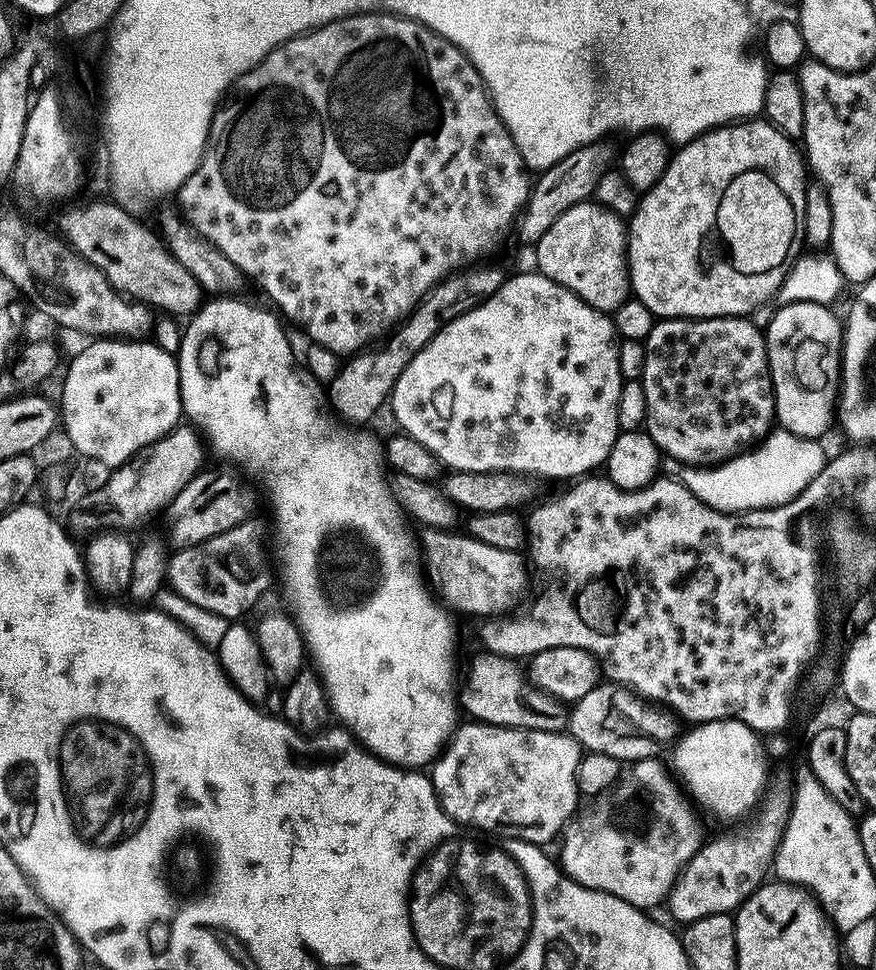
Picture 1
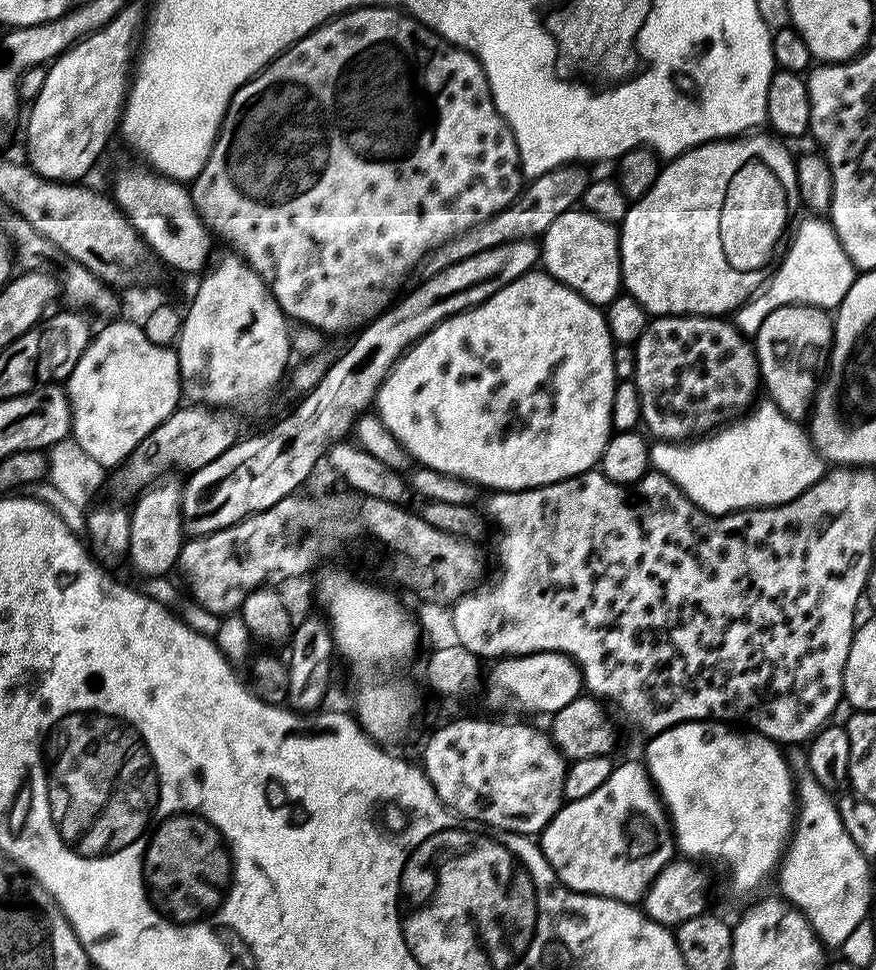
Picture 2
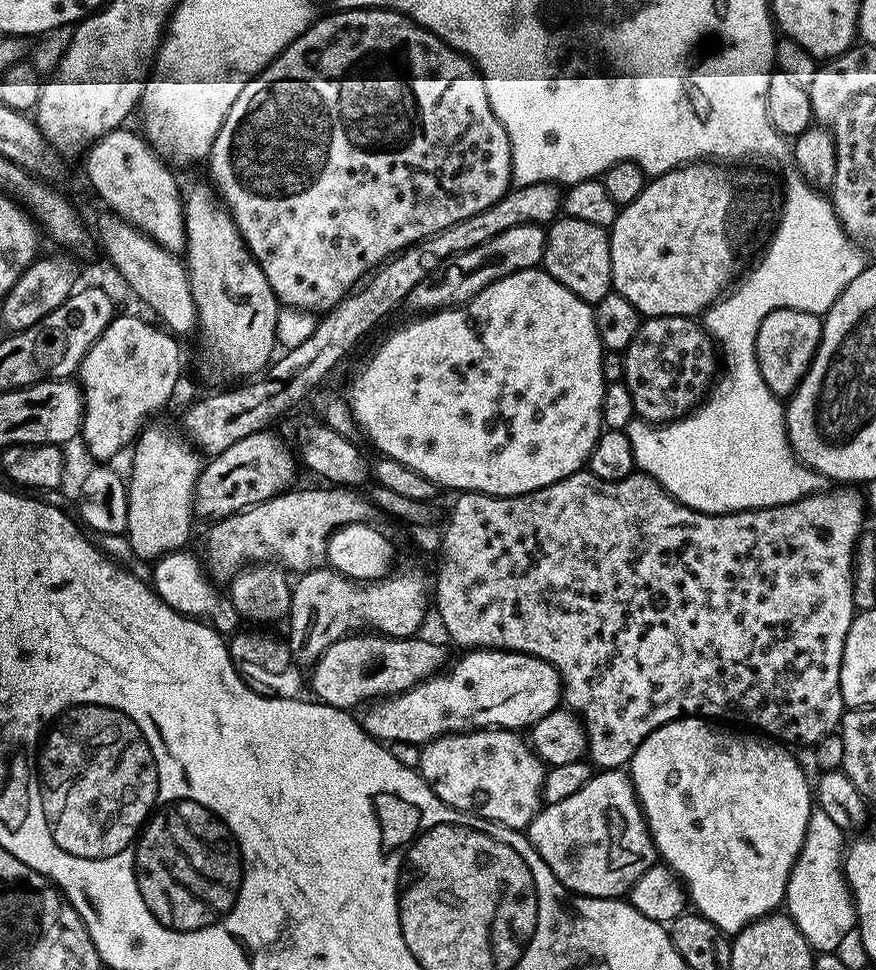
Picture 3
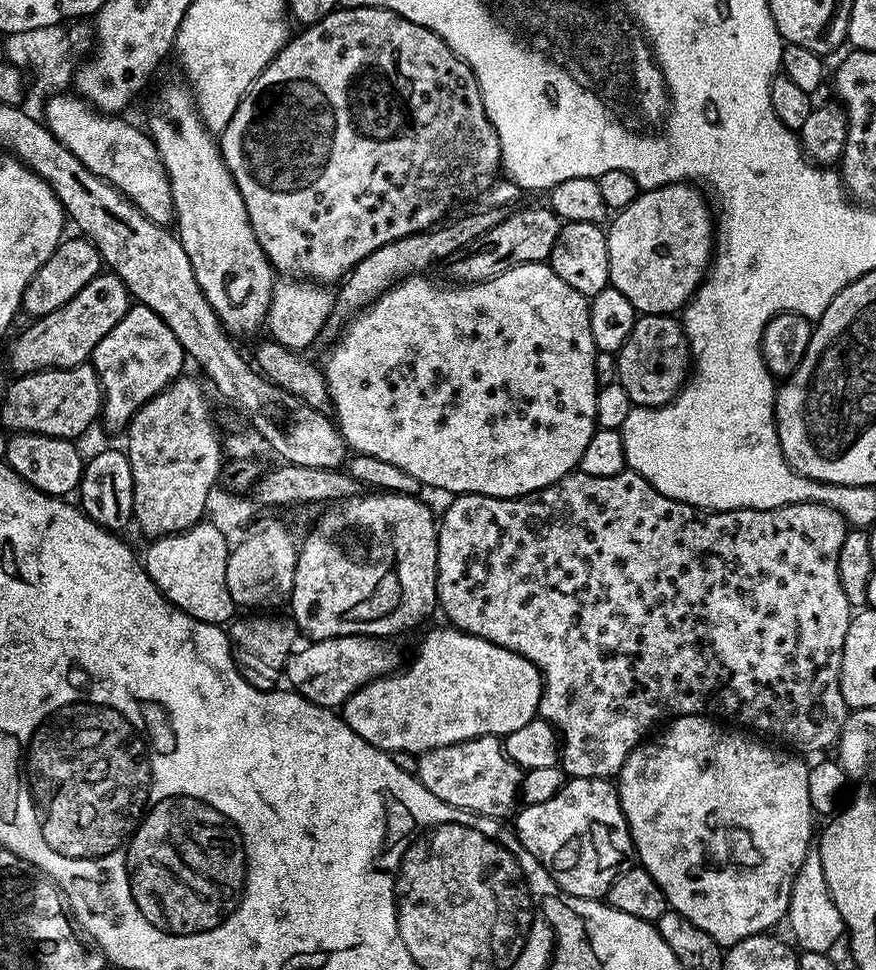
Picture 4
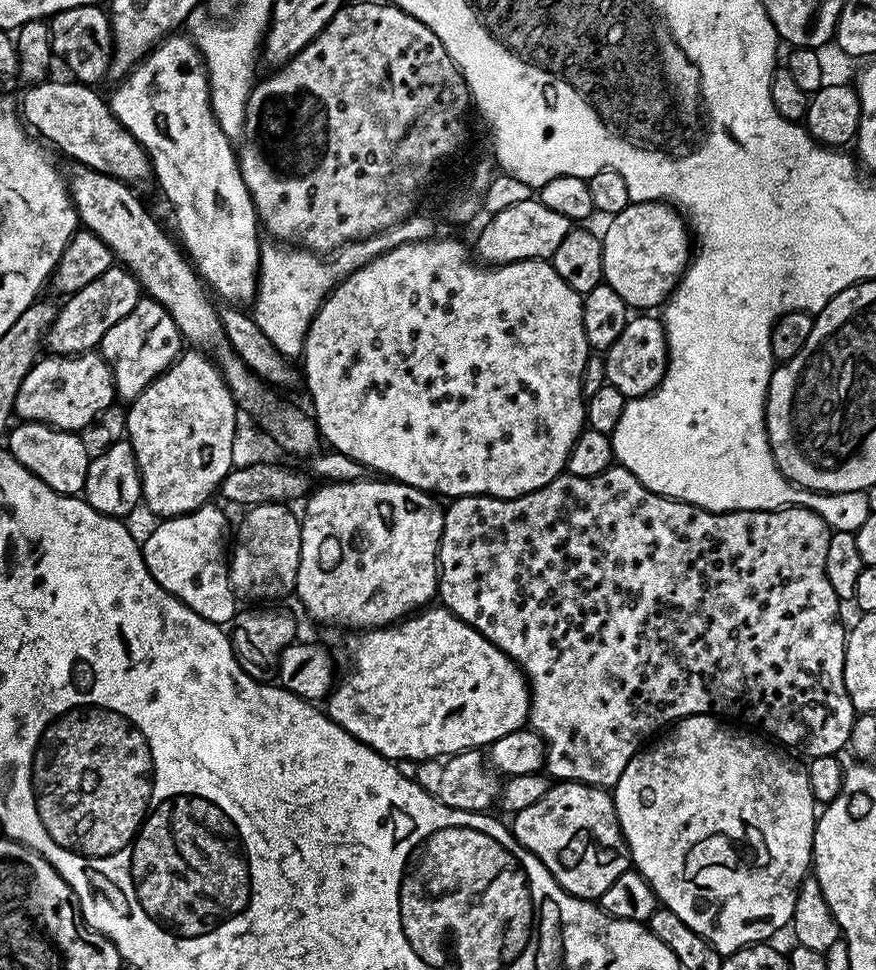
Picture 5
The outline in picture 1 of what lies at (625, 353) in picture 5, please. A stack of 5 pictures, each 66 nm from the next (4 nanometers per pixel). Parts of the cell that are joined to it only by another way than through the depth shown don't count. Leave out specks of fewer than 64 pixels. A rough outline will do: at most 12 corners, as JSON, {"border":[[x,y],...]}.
{"border":[[660,318],[643,340],[644,428],[708,466],[776,403],[761,325]]}

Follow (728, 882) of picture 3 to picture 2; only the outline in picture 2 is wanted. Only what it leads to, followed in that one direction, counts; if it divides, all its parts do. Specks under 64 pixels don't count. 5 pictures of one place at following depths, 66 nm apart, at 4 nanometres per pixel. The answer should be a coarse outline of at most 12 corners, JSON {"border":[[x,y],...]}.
{"border":[[719,720],[642,763],[679,855],[734,891],[777,871],[797,814],[781,745]]}

